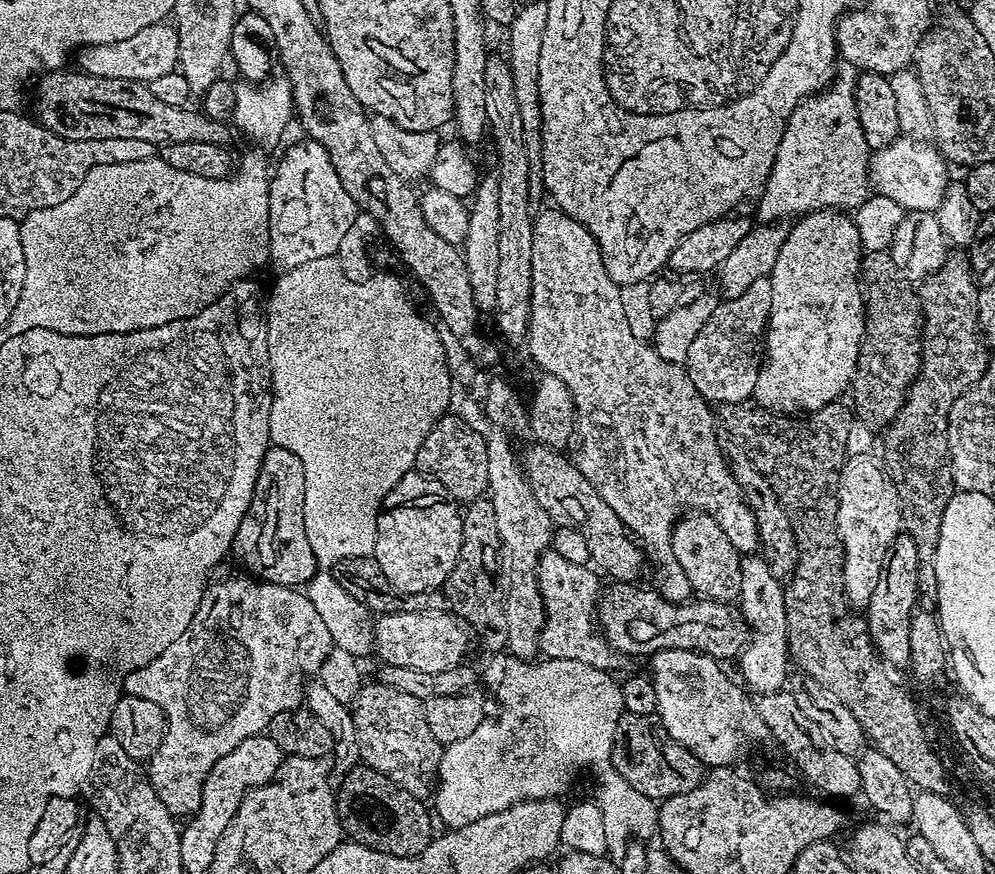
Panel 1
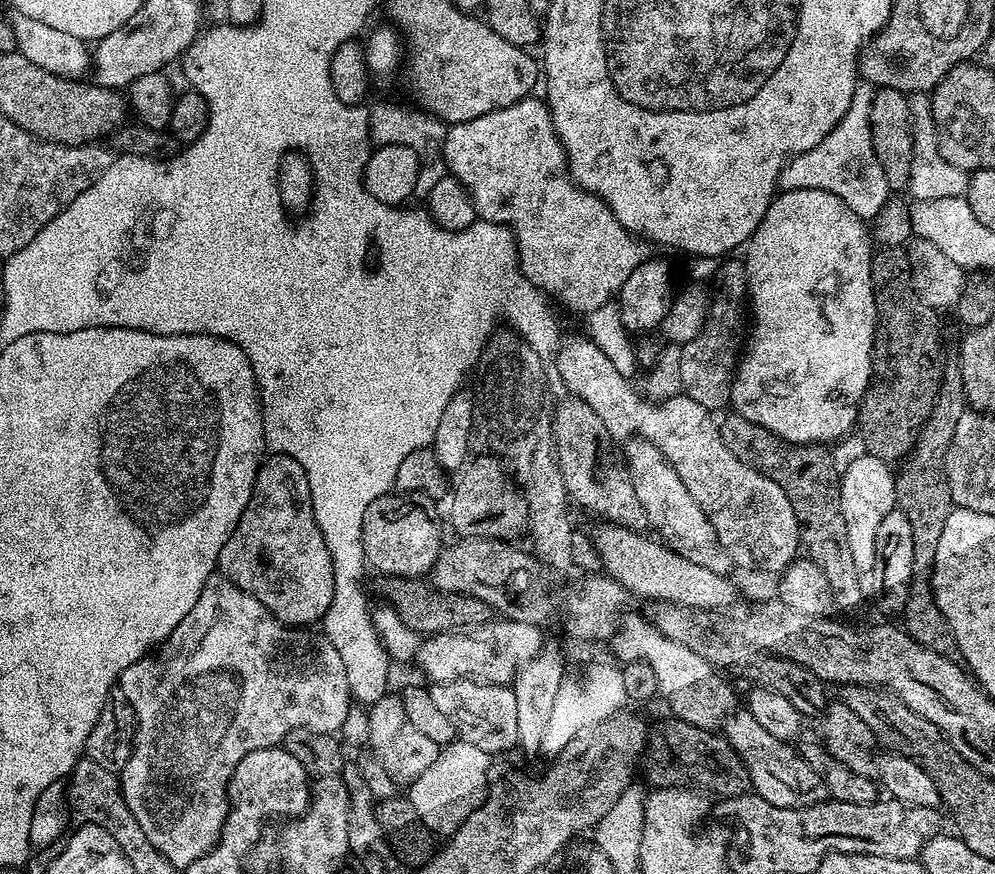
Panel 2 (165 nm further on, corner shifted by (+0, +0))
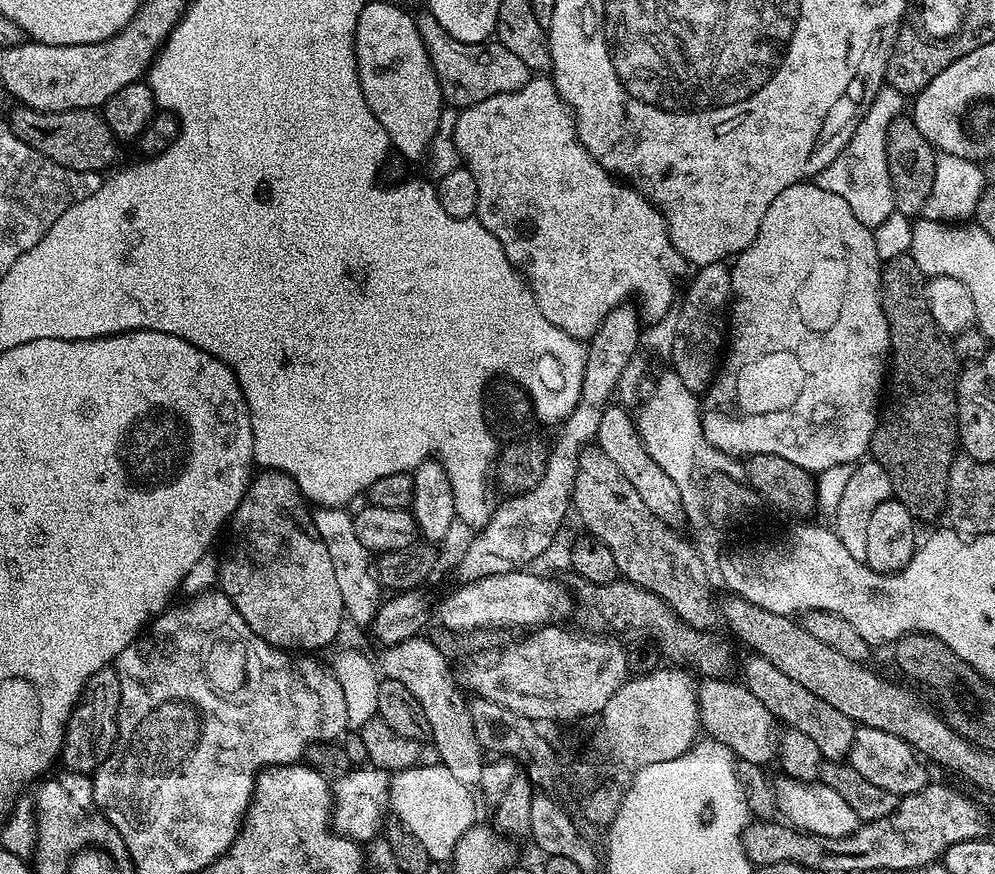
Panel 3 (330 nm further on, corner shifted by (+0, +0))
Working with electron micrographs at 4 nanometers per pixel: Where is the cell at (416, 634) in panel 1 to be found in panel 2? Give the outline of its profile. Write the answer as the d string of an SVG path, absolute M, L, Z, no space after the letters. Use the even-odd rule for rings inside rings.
M493 618L487 620L484 624L471 624L465 628L457 628L454 632L434 632L425 635L423 639L419 641L419 648L416 651L414 657L415 663L420 663L420 668L429 676L429 681L443 682L445 680L481 680L483 684L502 684L505 686L511 685L512 680L515 678L517 669L521 665L526 664L528 661L535 659L537 654L541 651L542 643L540 644L540 632L541 629L534 624L527 624L526 622L518 622L517 620L505 620L503 618Z

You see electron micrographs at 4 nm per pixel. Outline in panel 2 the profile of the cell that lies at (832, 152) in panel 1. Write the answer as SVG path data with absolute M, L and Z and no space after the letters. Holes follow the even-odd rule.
M861 87L852 105L838 122L838 126L834 126L834 130L830 130L830 134L826 134L826 138L822 138L818 146L799 152L789 159L780 172L779 187L783 191L826 190L842 198L842 202L846 202L846 206L850 206L850 210L854 210L854 214L858 217L873 218L879 214L890 199L890 189L872 145L870 130L872 94L871 87Z

